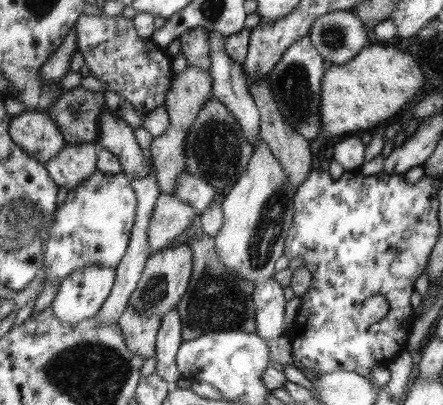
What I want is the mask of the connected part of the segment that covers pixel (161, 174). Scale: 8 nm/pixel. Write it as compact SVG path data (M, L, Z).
M188 66L184 71L175 74L170 91L167 93L164 106L167 109L170 123L166 131L152 140L150 146L150 160L156 169L156 178L160 186L161 194L174 194L176 180L186 169L186 153L184 143L189 129L198 117L200 110L205 103L211 99L213 79L209 69L201 67Z

